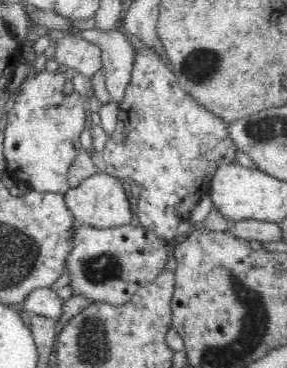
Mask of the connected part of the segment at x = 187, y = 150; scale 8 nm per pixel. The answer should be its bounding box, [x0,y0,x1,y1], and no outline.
[102,48,238,242]

